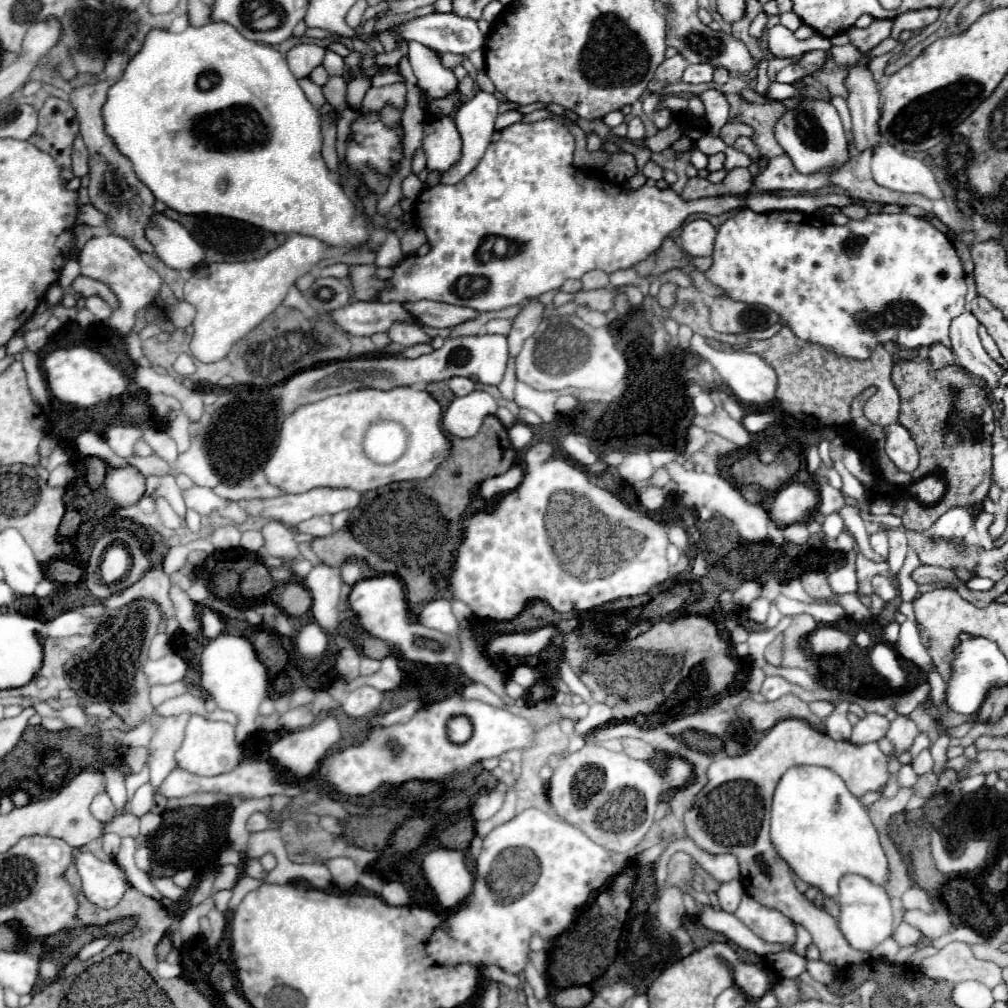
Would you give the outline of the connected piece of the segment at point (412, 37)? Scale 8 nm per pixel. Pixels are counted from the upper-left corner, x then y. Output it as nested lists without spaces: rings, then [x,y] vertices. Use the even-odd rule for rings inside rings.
[[[431,13],[423,17],[415,17],[411,21],[401,21],[393,25],[393,29],[399,31],[399,35],[407,41],[419,41],[425,47],[439,51],[439,53],[457,53],[457,55],[469,55],[475,49],[483,49],[485,35],[479,31],[477,21],[463,19],[453,13]]]

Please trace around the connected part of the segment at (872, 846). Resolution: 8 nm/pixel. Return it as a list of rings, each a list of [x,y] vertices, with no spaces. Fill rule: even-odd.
[[[791,767],[779,781],[773,795],[771,811],[771,843],[781,859],[787,861],[791,871],[811,887],[817,887],[825,897],[839,895],[839,879],[843,875],[863,875],[871,883],[887,887],[891,881],[891,869],[887,855],[879,843],[877,829],[873,827],[867,809],[859,803],[839,775],[825,767]]]

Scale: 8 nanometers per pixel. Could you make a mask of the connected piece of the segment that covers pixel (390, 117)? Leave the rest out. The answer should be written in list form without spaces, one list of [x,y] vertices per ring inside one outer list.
[[[385,107],[381,109],[381,119],[385,125],[397,125],[401,121],[401,111],[399,109],[391,109],[391,107]]]

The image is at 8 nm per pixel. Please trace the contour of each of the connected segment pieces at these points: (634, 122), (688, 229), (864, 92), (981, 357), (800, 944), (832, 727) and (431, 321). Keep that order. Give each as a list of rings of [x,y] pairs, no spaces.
[[[631,119],[629,121],[629,131],[627,131],[627,139],[631,139],[631,141],[639,141],[639,139],[643,139],[643,135],[645,135],[645,129],[643,129],[643,123],[641,123],[641,119]]]
[[[695,219],[687,223],[681,231],[681,247],[691,255],[691,257],[701,257],[701,255],[711,255],[713,253],[713,241],[715,241],[717,231],[707,219]]]
[[[857,65],[857,67],[849,69],[849,77],[845,79],[845,83],[851,93],[847,99],[847,105],[849,105],[852,119],[852,138],[857,151],[862,152],[863,149],[879,145],[879,141],[881,141],[879,127],[877,127],[877,123],[879,123],[879,87],[873,81],[867,65]]]
[[[963,311],[963,315],[957,315],[955,319],[951,319],[951,327],[949,327],[951,351],[961,367],[973,371],[975,375],[979,375],[987,381],[987,385],[993,389],[993,395],[999,401],[999,407],[1003,409],[1001,389],[999,389],[1001,371],[999,371],[997,363],[983,349],[979,337],[977,337],[977,325],[979,325],[979,321],[975,319],[975,315],[971,311]]]
[[[797,925],[797,953],[805,957],[807,947],[809,947],[811,943],[813,943],[813,941],[811,941],[811,935],[807,933],[807,929],[801,927],[801,925]]]
[[[845,701],[839,703],[835,707],[835,711],[825,719],[825,729],[831,739],[845,739],[847,741],[851,737],[853,725],[847,719],[847,707],[849,707],[849,703],[845,703]]]
[[[417,301],[417,303],[405,303],[405,307],[423,323],[429,327],[455,327],[459,323],[465,323],[467,319],[475,319],[479,311],[469,307],[457,307],[437,301]]]

